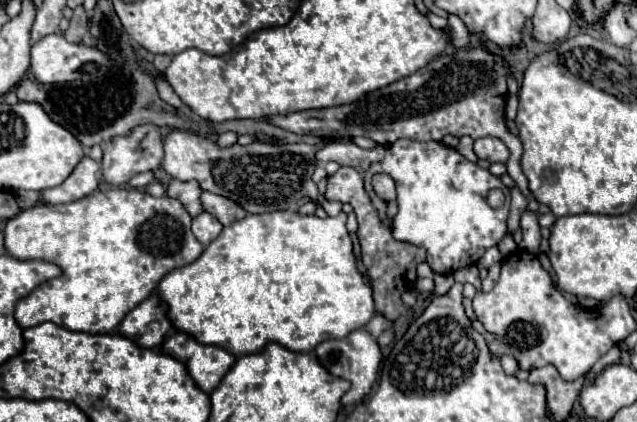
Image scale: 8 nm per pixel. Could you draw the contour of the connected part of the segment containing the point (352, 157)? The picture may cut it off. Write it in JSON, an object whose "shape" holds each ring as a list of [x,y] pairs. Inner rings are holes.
{"shape":[[[329,141],[325,147],[321,147],[317,151],[317,161],[319,163],[327,163],[327,161],[335,161],[339,165],[347,165],[357,169],[359,173],[365,173],[369,169],[369,165],[373,161],[381,161],[383,159],[385,149],[377,147],[377,149],[361,149],[355,143],[343,143],[343,141]]]}

